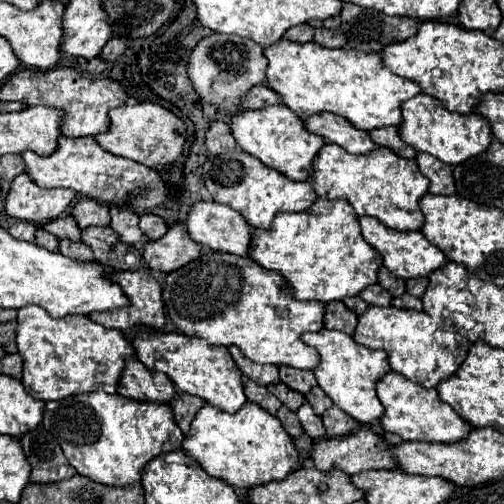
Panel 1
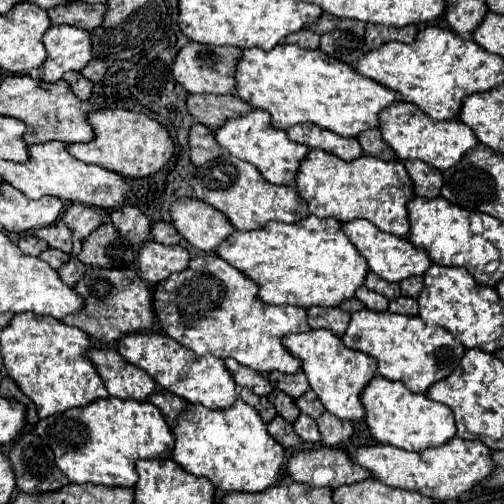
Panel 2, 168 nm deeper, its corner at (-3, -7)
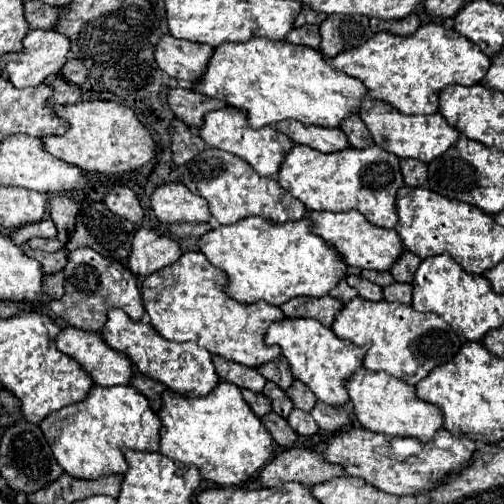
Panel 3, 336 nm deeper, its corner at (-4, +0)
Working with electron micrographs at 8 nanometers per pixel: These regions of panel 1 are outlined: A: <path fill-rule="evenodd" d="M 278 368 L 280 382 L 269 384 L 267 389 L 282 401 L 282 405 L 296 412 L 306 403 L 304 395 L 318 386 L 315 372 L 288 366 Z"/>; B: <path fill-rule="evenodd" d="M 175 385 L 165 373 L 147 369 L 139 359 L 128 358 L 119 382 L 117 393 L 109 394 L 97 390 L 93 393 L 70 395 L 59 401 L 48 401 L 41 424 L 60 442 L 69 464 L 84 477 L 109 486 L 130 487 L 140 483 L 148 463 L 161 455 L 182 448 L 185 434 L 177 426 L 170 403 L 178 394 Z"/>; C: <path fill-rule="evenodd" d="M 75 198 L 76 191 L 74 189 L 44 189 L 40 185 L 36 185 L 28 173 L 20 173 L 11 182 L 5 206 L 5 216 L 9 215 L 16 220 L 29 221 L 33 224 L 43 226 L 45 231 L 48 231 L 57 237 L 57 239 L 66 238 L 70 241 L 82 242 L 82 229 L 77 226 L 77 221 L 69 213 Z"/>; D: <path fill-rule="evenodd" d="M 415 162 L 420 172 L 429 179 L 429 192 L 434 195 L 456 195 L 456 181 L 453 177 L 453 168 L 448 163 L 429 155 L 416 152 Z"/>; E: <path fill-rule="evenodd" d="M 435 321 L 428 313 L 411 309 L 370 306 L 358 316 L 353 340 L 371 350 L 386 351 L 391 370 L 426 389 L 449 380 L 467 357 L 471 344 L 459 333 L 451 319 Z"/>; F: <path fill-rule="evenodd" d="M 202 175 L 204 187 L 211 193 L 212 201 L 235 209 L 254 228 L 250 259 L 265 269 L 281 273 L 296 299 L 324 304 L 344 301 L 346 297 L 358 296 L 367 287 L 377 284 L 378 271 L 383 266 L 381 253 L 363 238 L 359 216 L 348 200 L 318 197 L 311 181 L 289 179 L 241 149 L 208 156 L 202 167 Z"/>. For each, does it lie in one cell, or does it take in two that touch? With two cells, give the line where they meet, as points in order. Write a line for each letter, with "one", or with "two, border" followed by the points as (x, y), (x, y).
A: two, border (280, 382), (284, 382), (303, 396)
B: two, border (117, 392), (131, 398), (167, 402), (169, 404)
C: two, border (68, 213), (63, 213), (42, 225)
D: one
E: one
F: two, border (318, 197), (306, 210), (282, 211), (266, 228), (254, 229)

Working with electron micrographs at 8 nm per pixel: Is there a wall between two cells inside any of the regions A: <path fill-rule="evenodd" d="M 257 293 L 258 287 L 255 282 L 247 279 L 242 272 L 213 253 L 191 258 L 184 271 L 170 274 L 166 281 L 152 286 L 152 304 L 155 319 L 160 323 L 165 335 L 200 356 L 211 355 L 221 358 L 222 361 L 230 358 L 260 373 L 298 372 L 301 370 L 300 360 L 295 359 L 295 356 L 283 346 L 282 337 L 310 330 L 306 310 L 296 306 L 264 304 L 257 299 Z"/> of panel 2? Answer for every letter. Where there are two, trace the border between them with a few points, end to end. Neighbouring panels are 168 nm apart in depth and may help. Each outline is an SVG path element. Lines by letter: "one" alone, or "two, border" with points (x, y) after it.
A: one

